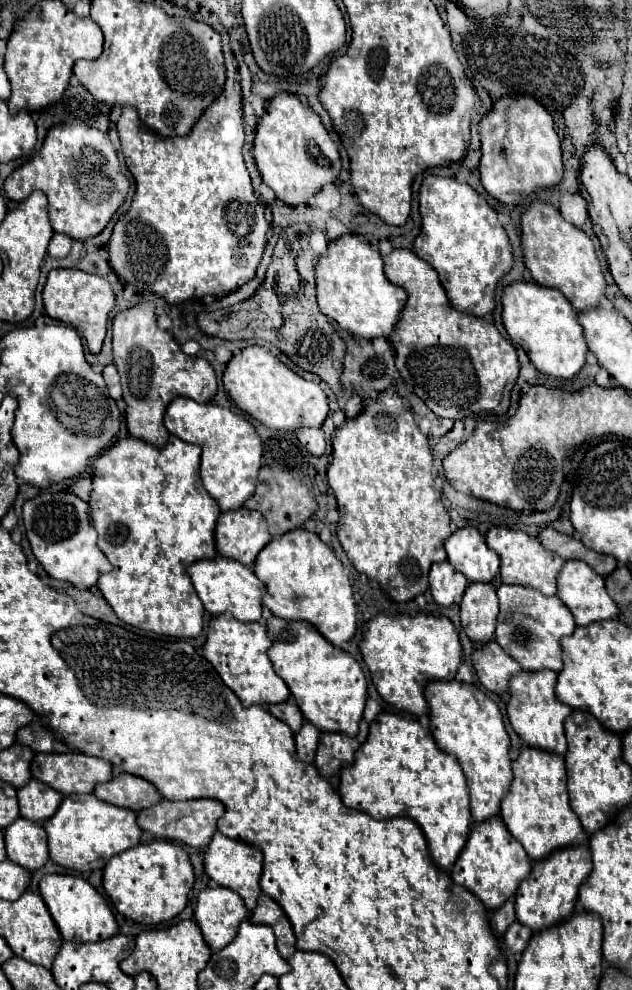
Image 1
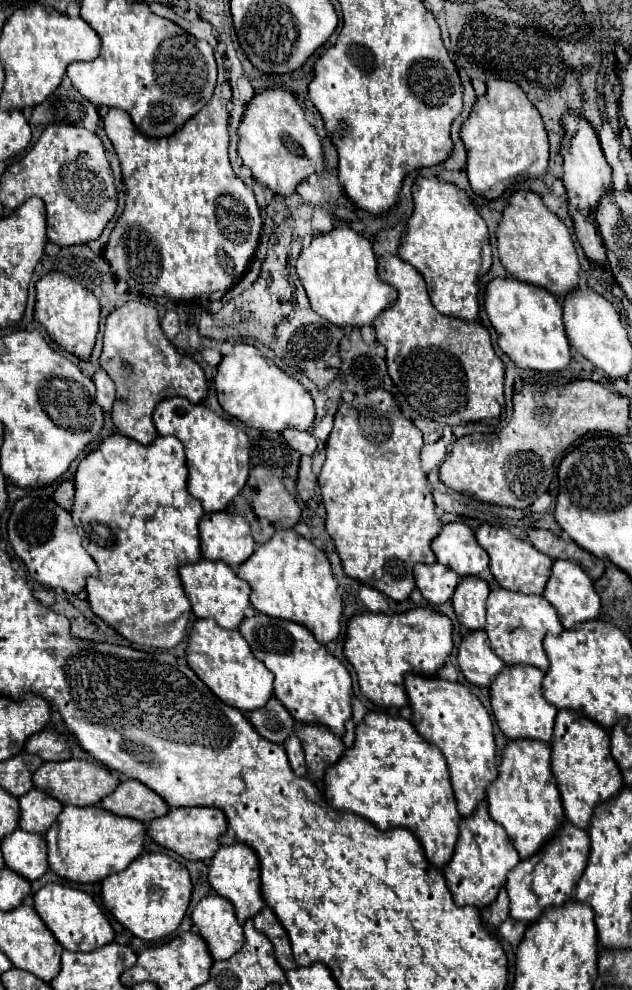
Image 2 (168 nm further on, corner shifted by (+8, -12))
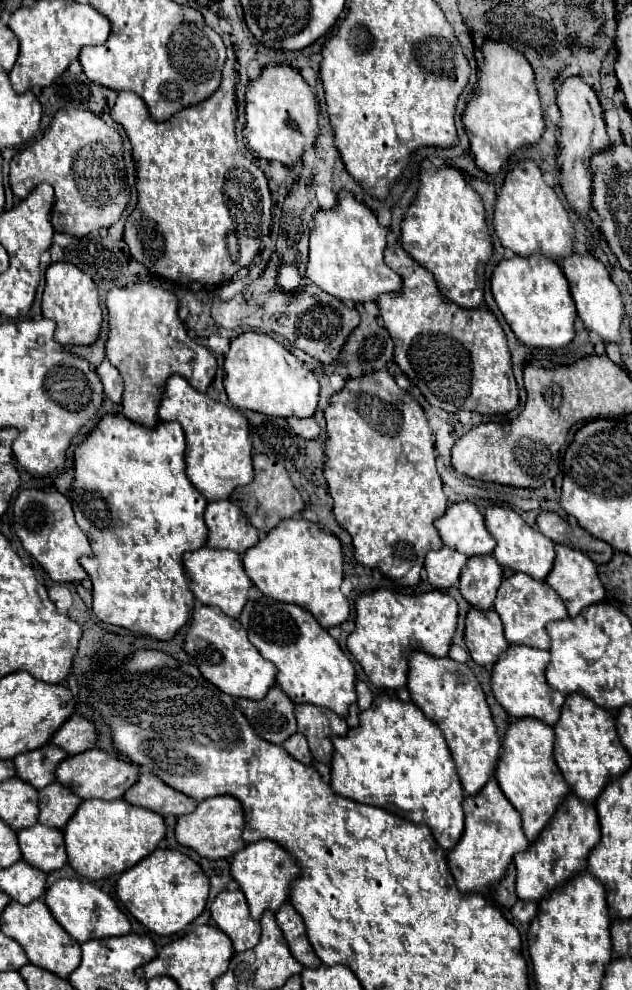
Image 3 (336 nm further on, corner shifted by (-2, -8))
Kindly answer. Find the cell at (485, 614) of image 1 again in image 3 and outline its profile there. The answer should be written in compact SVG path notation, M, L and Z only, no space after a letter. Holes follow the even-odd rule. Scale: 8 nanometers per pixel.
M472 556L460 576L460 592L470 606L488 610L502 582L502 566L494 556Z

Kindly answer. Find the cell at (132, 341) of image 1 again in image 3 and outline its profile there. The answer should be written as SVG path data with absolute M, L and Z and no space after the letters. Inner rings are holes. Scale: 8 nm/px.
M138 282L126 288L110 288L106 296L108 308L108 342L106 358L124 378L122 414L148 428L158 424L158 404L172 374L184 376L196 390L206 392L214 374L216 358L212 352L192 340L184 322L178 318L178 300L172 292L150 282Z

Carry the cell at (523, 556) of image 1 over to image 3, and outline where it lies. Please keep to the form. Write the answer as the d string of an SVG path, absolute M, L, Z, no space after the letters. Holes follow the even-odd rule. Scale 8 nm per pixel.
M490 506L484 512L484 518L486 518L488 532L496 538L496 548L492 554L504 568L510 568L514 572L526 572L534 580L544 580L548 576L554 564L554 556L556 556L554 542L550 538L546 538L542 532L528 526L516 510L506 508L506 506Z

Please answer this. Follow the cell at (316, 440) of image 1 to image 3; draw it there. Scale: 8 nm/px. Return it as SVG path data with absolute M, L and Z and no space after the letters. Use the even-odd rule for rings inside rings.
M290 416L288 424L304 440L312 440L312 438L320 436L320 426L316 424L314 418L294 418L294 416Z

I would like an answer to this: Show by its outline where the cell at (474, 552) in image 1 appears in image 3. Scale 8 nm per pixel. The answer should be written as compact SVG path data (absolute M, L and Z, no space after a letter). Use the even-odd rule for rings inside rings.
M468 500L448 506L446 512L436 520L436 528L442 536L444 546L466 556L492 554L496 544L496 540L484 526L484 516L476 508L476 504Z

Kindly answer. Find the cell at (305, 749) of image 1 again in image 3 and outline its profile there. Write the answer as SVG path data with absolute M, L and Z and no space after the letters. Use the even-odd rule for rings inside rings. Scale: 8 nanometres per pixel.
M296 732L294 736L290 736L290 740L286 740L284 744L282 744L282 748L294 758L294 760L298 760L298 762L302 762L302 764L312 764L312 756L310 756L310 750L308 750L308 742L306 742L306 738L300 734L300 732Z

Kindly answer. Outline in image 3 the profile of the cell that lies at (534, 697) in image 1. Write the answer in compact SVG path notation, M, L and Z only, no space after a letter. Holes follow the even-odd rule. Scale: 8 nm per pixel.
M510 644L506 652L494 662L492 668L492 692L500 706L512 716L512 718L538 718L550 726L554 726L560 718L560 708L564 704L564 694L550 688L546 682L546 666L550 662L550 652L540 648L530 648L524 644Z

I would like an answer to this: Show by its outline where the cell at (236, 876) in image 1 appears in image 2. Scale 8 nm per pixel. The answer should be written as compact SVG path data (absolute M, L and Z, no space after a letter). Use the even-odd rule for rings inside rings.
M246 844L220 846L218 852L214 854L214 858L210 860L208 882L210 882L212 890L216 890L216 894L220 894L222 898L232 902L240 924L244 924L248 918L252 918L254 914L258 914L264 908L264 898L260 894L260 864L258 864L254 850Z

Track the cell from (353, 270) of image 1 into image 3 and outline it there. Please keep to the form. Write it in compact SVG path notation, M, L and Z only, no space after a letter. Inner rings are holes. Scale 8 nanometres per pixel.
M342 190L338 194L338 204L330 210L318 210L312 218L312 228L310 228L310 260L308 260L308 268L306 274L308 278L318 284L324 292L338 296L342 302L348 304L356 304L356 302L368 302L368 300L376 300L380 294L386 292L398 292L402 288L402 280L400 276L388 268L384 264L384 248L386 248L386 234L388 228L380 226L376 220L376 214L360 204L350 192Z

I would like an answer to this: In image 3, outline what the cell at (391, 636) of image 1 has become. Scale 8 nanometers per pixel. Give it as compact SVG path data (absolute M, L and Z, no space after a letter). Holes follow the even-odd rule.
M378 588L370 594L362 594L356 600L356 628L348 636L346 646L350 654L360 662L374 686L398 690L406 684L406 658L410 650L424 650L426 654L438 658L448 656L448 648L456 632L456 618L458 604L450 594L442 590L410 596Z

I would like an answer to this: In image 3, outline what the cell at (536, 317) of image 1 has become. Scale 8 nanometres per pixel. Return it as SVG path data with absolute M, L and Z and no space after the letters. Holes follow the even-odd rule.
M512 256L494 266L490 288L516 338L534 348L564 348L574 338L574 300L560 264L544 256Z

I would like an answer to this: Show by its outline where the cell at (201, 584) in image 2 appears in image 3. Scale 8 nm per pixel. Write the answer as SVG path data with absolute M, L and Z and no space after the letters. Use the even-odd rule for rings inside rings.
M208 546L184 554L184 570L190 580L190 590L200 604L218 606L224 614L236 618L242 612L242 606L248 600L248 588L252 586L250 578L244 572L242 560L236 552L230 550L212 550Z

